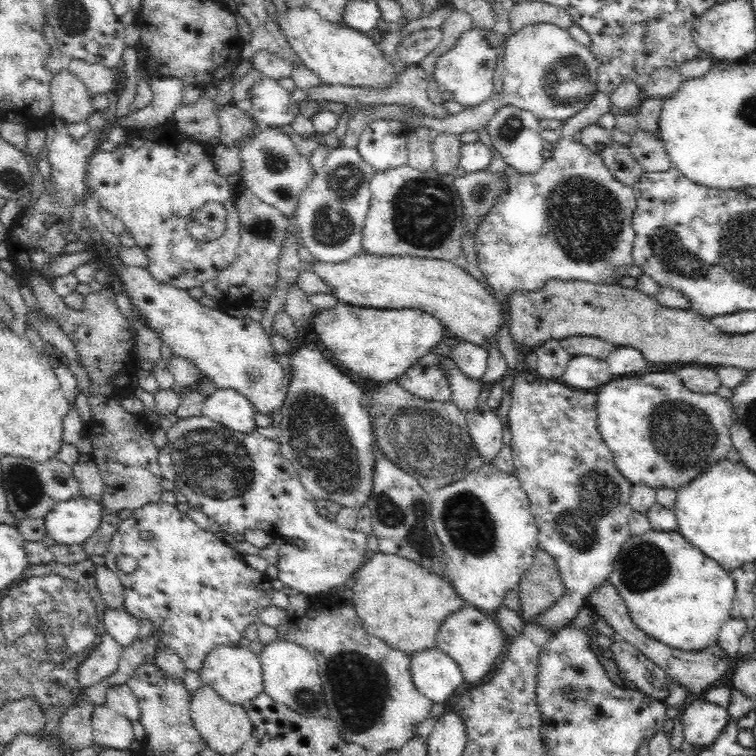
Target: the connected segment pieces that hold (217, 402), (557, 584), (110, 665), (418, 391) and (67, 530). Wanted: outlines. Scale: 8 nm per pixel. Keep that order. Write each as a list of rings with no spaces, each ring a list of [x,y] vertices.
[[[221,388],[207,397],[201,414],[243,434],[257,430],[253,417],[255,408],[250,401],[234,389]]]
[[[538,548],[533,558],[532,566],[522,574],[516,588],[519,596],[517,613],[524,622],[544,614],[565,595],[553,557]]]
[[[104,632],[99,637],[98,646],[90,651],[90,656],[87,656],[82,664],[78,665],[78,686],[81,689],[96,686],[98,682],[112,677],[122,658],[122,649],[112,636]]]
[[[434,365],[424,368],[412,366],[396,381],[403,389],[411,392],[420,400],[446,402],[449,401],[451,395],[444,373]]]
[[[84,494],[59,503],[45,516],[47,534],[57,543],[81,545],[102,524],[102,504],[99,498]]]

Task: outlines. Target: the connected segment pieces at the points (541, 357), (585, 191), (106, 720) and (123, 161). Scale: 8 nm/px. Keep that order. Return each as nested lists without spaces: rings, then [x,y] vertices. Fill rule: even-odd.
[[[546,340],[534,350],[534,354],[537,356],[535,367],[540,379],[560,381],[571,356],[560,346],[559,341]]]
[[[598,92],[592,102],[588,104],[585,109],[582,109],[578,114],[571,116],[569,119],[563,120],[558,130],[559,139],[557,143],[550,146],[552,157],[544,159],[541,167],[532,174],[522,175],[517,174],[517,170],[510,165],[507,165],[503,171],[498,172],[497,176],[504,184],[506,184],[504,191],[498,196],[498,201],[493,202],[493,206],[489,208],[489,211],[485,214],[484,219],[481,220],[482,224],[478,224],[476,228],[476,234],[474,234],[474,248],[476,250],[476,260],[478,261],[478,268],[486,280],[485,284],[495,292],[497,298],[505,299],[514,292],[534,292],[536,289],[542,288],[548,280],[563,280],[563,281],[582,281],[591,282],[592,284],[612,284],[620,285],[621,280],[624,277],[624,273],[616,273],[616,270],[622,270],[622,268],[630,268],[634,265],[633,259],[633,242],[635,239],[635,231],[633,228],[632,218],[634,216],[634,210],[637,207],[635,201],[635,192],[633,187],[628,186],[620,182],[610,169],[604,164],[602,157],[598,153],[594,153],[586,145],[580,143],[580,139],[577,135],[584,130],[587,126],[596,124],[598,119],[607,112],[613,112],[613,107],[610,99],[606,95]]]
[[[94,705],[91,725],[94,731],[93,743],[116,750],[137,748],[131,720],[117,714],[105,705]]]
[[[168,120],[168,122],[164,124],[157,124],[156,126],[151,127],[136,127],[136,125],[128,125],[124,129],[126,130],[126,133],[128,133],[128,136],[123,143],[112,147],[108,151],[95,152],[94,156],[90,156],[90,160],[87,162],[86,173],[87,192],[89,193],[95,190],[100,207],[109,210],[112,214],[115,214],[123,222],[125,229],[132,233],[135,239],[135,245],[138,248],[141,248],[144,253],[146,253],[146,256],[148,256],[148,270],[156,280],[159,280],[162,283],[170,284],[170,286],[182,290],[196,288],[196,286],[200,287],[202,283],[213,279],[218,272],[220,272],[223,268],[226,268],[237,255],[237,250],[240,246],[241,240],[240,213],[238,213],[238,210],[236,210],[236,201],[234,201],[236,200],[237,190],[232,190],[232,185],[230,185],[228,177],[221,176],[218,171],[216,171],[212,153],[214,146],[207,145],[201,141],[194,141],[190,139],[190,137],[186,137],[186,135],[180,133],[180,131],[176,129],[171,120]],[[208,201],[214,201],[222,204],[227,212],[227,219],[226,228],[222,236],[216,240],[207,241],[204,243],[194,240],[192,237],[190,237],[190,233],[188,233],[188,222],[190,212],[197,210],[198,207],[201,207]]]

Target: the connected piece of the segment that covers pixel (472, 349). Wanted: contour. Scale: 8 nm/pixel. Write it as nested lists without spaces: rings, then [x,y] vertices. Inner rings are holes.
[[[457,340],[448,352],[462,372],[468,377],[480,379],[487,367],[488,352],[466,341]]]

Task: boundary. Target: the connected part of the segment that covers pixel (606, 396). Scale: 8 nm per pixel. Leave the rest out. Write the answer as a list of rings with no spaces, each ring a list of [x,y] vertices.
[[[650,372],[636,378],[620,378],[599,386],[597,396],[598,435],[610,448],[614,467],[632,487],[644,485],[654,490],[670,488],[674,491],[687,486],[691,480],[726,460],[732,450],[731,429],[733,411],[728,399],[714,394],[696,393],[686,388],[673,372]]]

